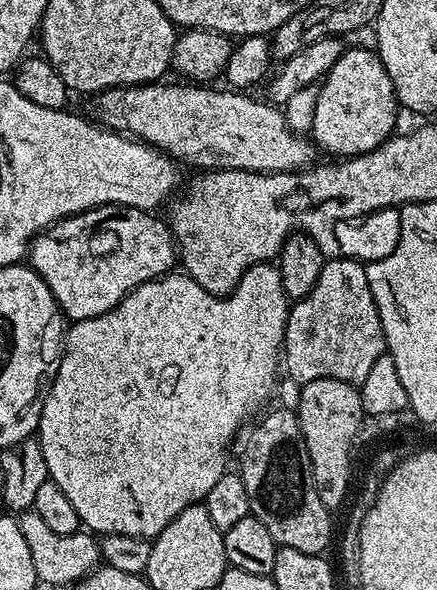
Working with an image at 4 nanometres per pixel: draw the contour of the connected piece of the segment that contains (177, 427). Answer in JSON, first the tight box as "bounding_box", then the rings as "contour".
{"bounding_box":[36,262,288,541],"contour":[[[259,262],[250,267],[242,276],[242,281],[237,289],[228,296],[213,296],[204,290],[191,276],[185,274],[167,274],[158,276],[154,280],[144,282],[136,286],[121,300],[112,310],[108,310],[103,316],[88,318],[87,320],[73,321],[65,329],[64,347],[60,353],[62,361],[56,364],[56,371],[49,381],[50,393],[45,393],[42,402],[42,413],[38,419],[38,431],[36,439],[40,450],[44,450],[44,462],[46,474],[49,480],[56,482],[60,490],[64,490],[68,502],[76,509],[79,521],[91,533],[102,536],[139,536],[142,540],[153,541],[154,537],[161,534],[164,526],[193,504],[203,503],[212,490],[212,486],[220,477],[228,471],[226,464],[226,451],[242,424],[242,416],[238,408],[222,393],[222,383],[226,376],[242,376],[246,372],[246,355],[250,352],[250,343],[254,340],[254,328],[250,325],[250,311],[258,300],[258,361],[250,368],[250,400],[254,404],[260,404],[270,396],[270,380],[280,376],[280,357],[284,352],[286,338],[286,314],[288,311],[288,297],[282,285],[282,275],[277,267],[270,262]]]}

